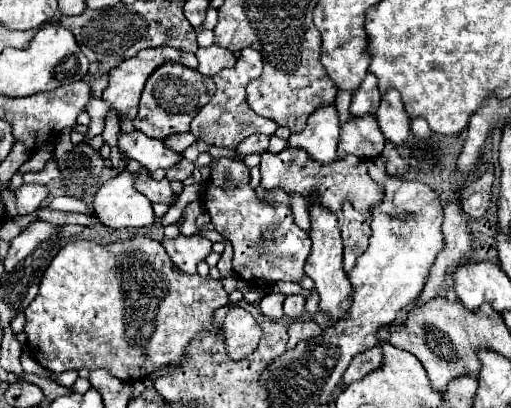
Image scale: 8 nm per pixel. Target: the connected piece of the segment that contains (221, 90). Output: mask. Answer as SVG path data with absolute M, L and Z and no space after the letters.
M242 49L240 57L236 61L236 65L232 69L224 69L218 75L214 75L214 83L216 83L216 93L210 99L210 103L206 103L198 115L192 119L190 131L194 133L196 139L214 145L214 147L226 147L226 149L234 149L240 141L244 141L246 137L254 135L254 133L262 133L262 135L274 135L278 129L278 123L274 119L266 119L256 115L248 103L246 103L246 85L256 79L262 73L262 55L256 49Z

